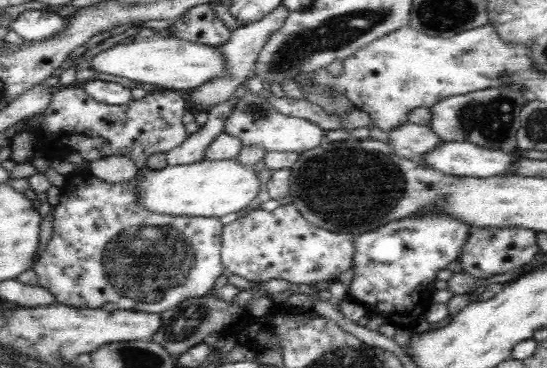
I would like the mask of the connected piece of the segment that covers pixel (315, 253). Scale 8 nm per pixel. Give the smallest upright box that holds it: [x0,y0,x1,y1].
[221,203,357,287]

